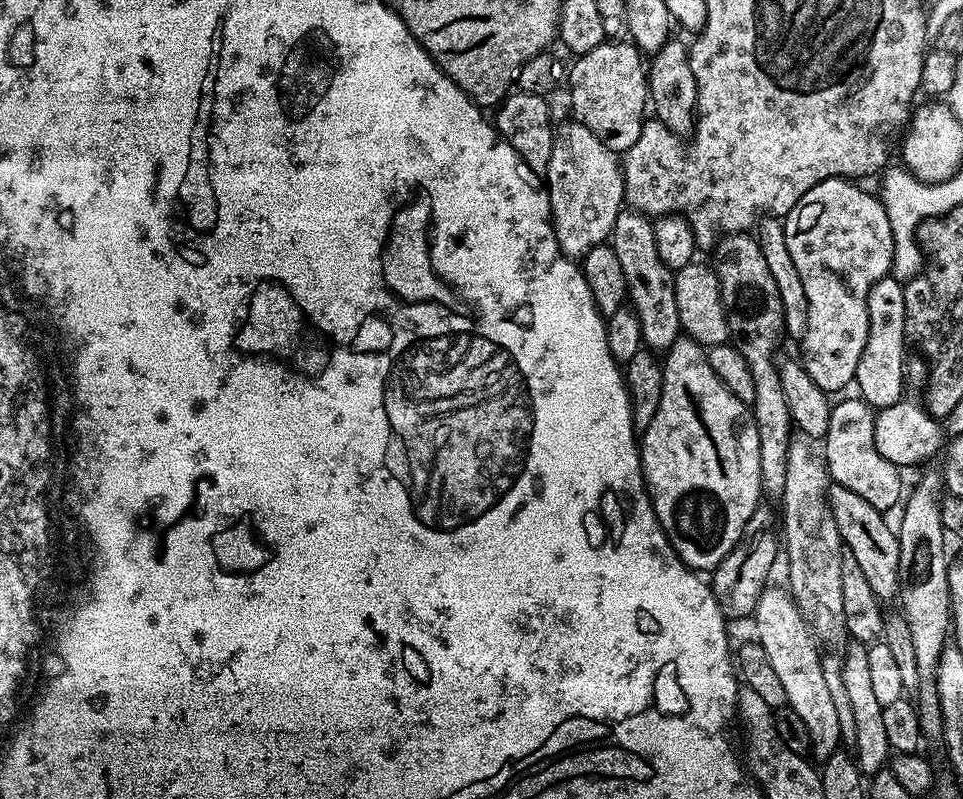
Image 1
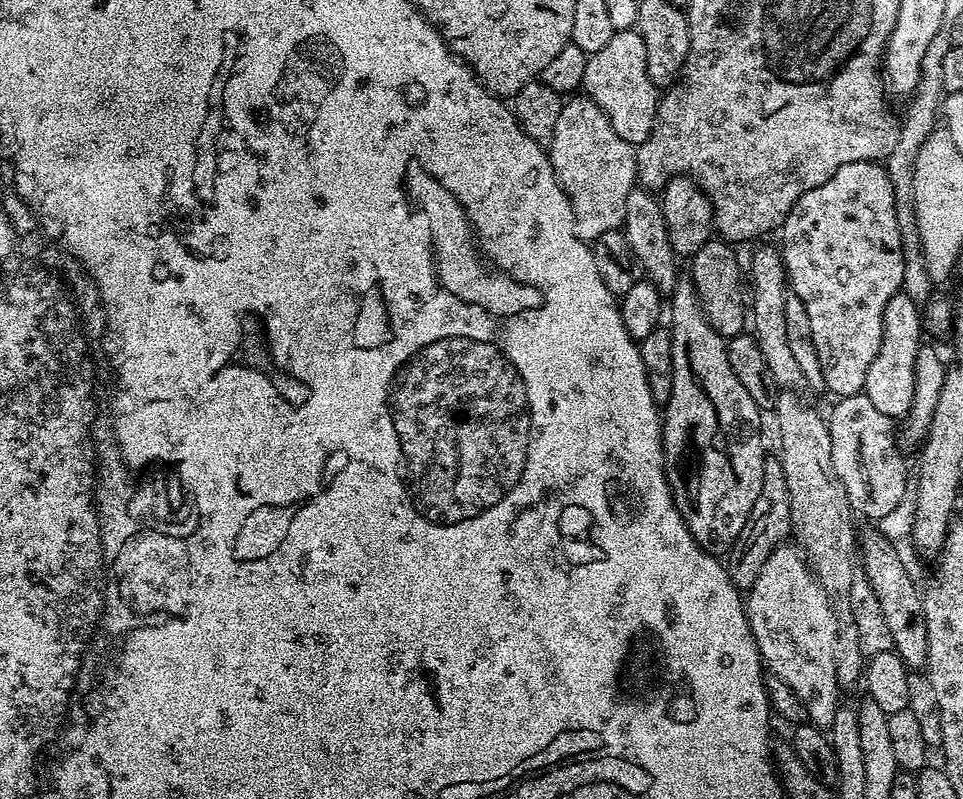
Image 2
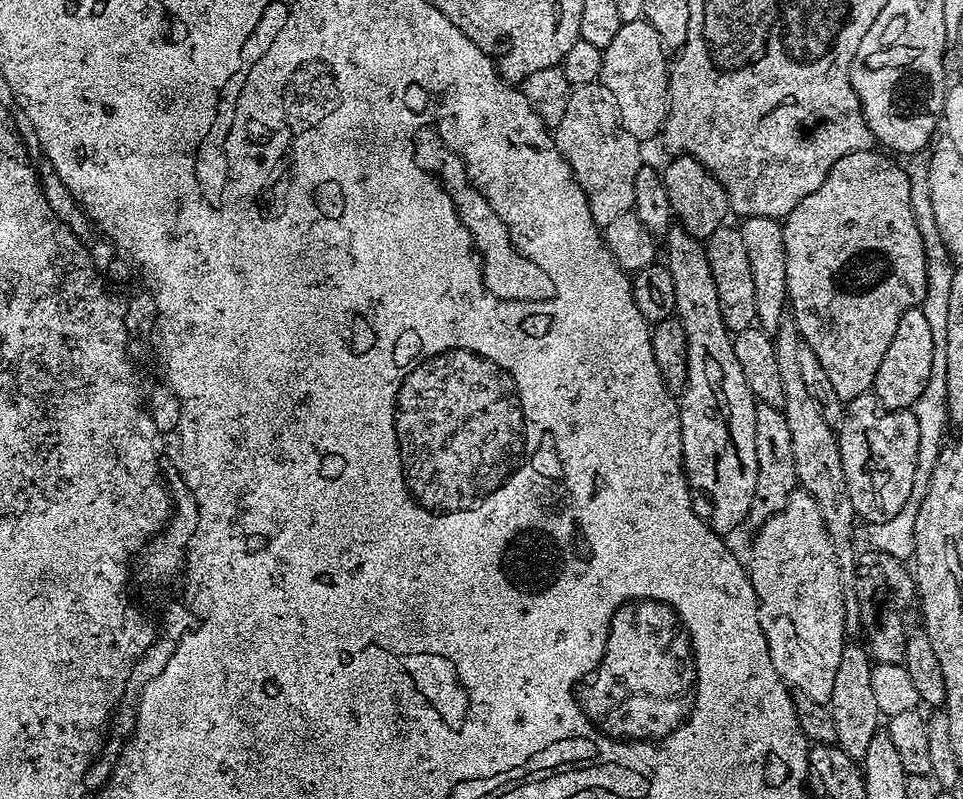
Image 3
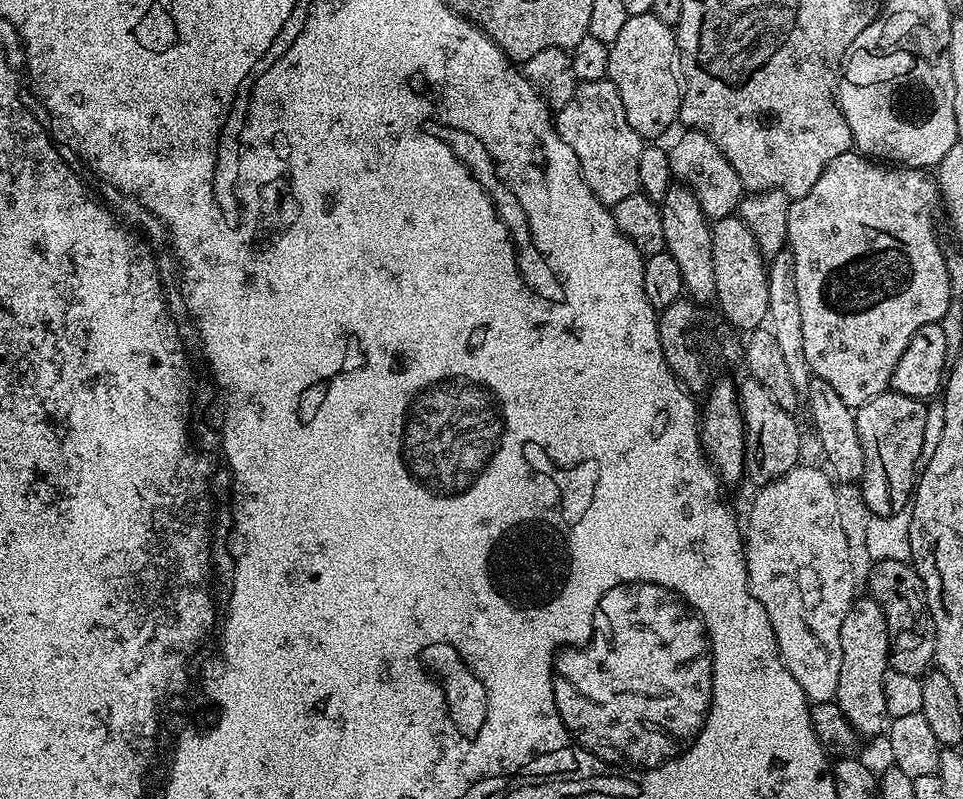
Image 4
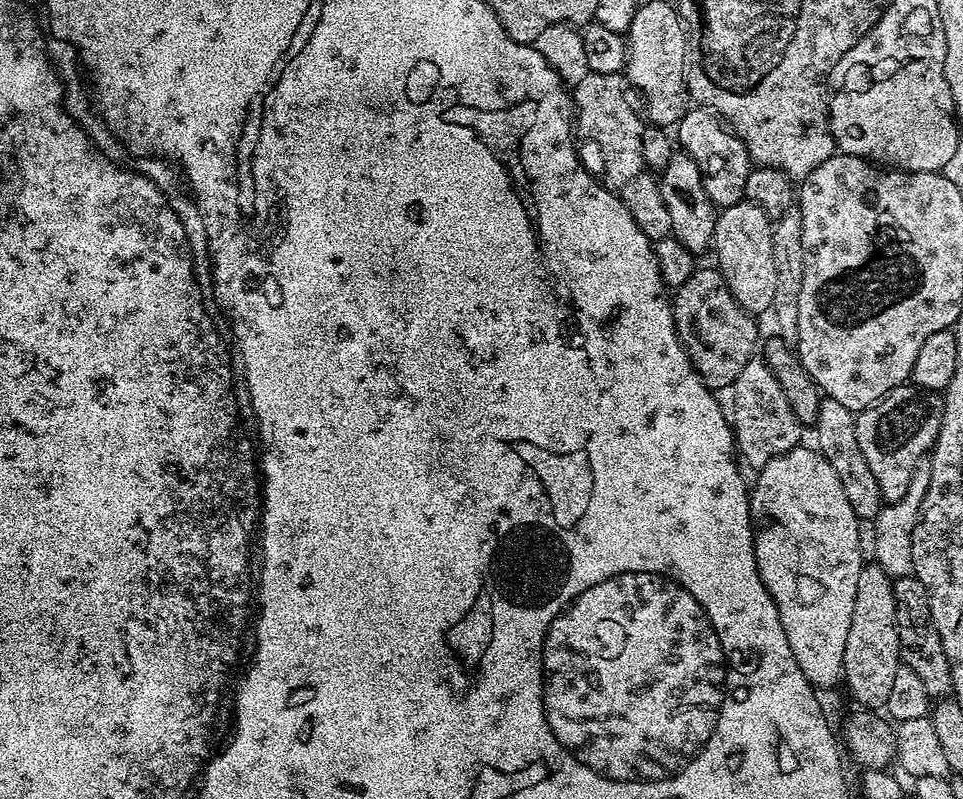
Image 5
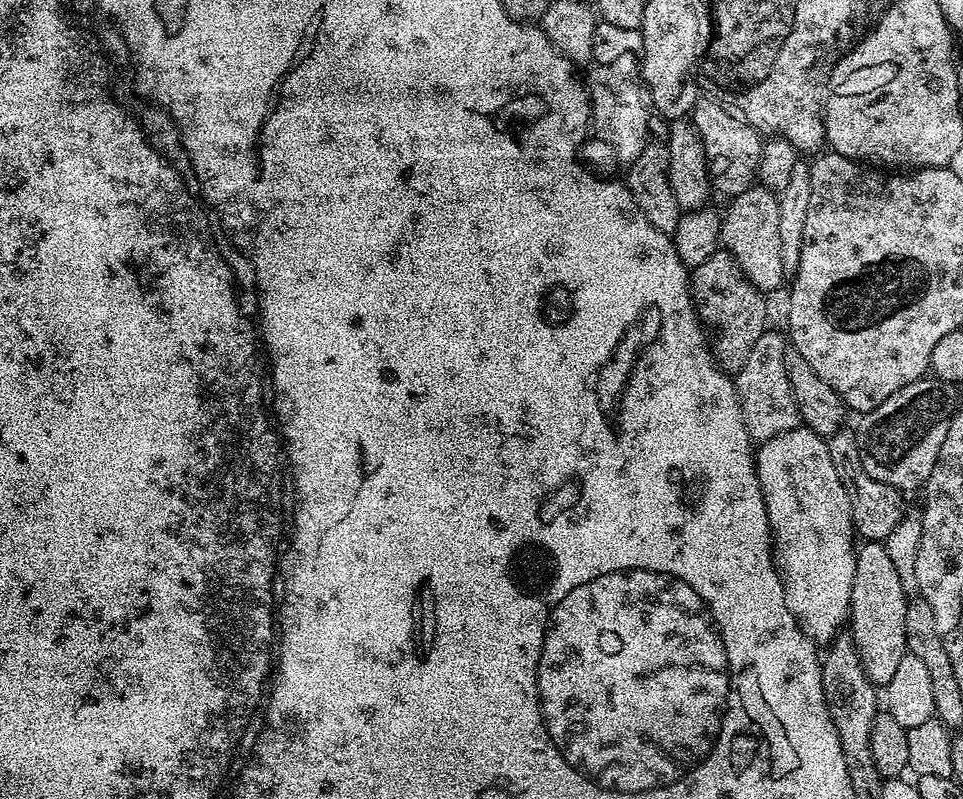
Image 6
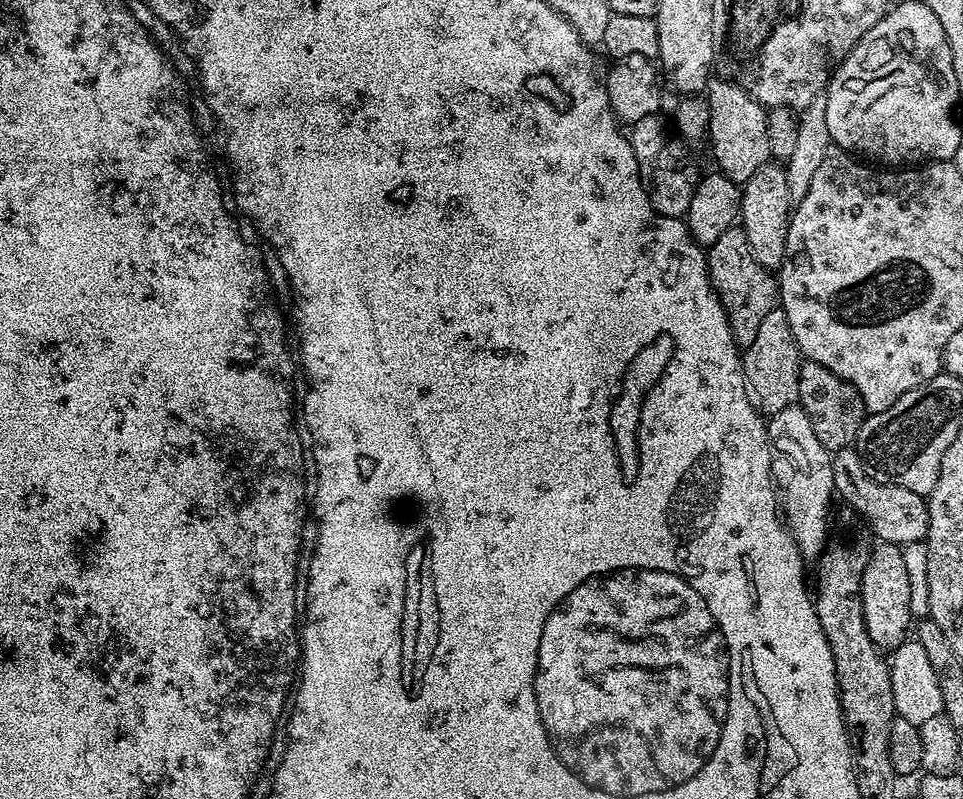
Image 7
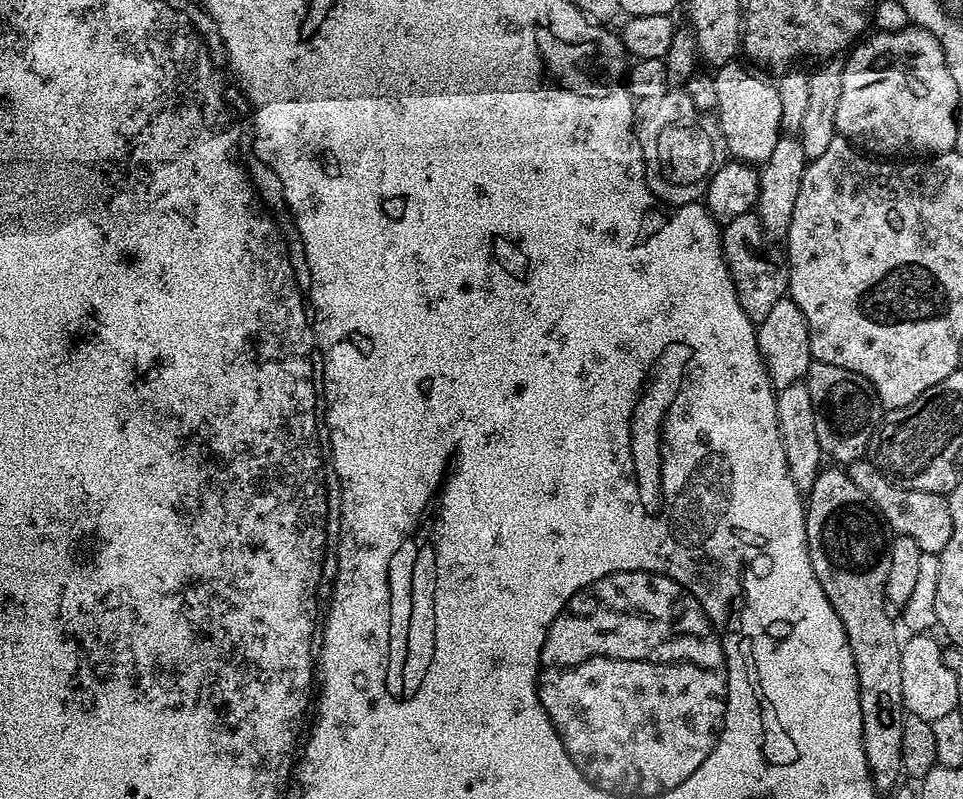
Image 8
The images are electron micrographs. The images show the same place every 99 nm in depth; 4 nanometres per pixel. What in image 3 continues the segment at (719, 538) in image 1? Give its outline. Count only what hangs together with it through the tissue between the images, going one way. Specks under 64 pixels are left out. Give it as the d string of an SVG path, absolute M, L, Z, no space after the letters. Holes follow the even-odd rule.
M679 226L669 228L666 239L668 241L662 244L662 256L670 270L670 278L674 278L674 316L682 322L682 330L686 334L686 382L684 391L678 396L684 473L688 476L689 488L708 495L712 503L712 528L718 533L729 534L740 523L743 525L747 521L750 502L754 502L754 485L758 483L758 450L754 446L758 401L746 382L746 374L742 374L742 366L738 366L732 336L718 306L718 286L714 286L704 244Z

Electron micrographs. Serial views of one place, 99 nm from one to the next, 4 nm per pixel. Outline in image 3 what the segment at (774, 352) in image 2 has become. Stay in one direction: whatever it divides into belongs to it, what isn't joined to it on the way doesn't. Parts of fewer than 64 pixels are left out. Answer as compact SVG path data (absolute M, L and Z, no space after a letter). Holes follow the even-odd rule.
M746 216L739 221L742 242L750 262L750 274L754 277L754 300L759 327L772 334L779 329L786 316L788 287L786 286L786 238L780 220L765 216Z

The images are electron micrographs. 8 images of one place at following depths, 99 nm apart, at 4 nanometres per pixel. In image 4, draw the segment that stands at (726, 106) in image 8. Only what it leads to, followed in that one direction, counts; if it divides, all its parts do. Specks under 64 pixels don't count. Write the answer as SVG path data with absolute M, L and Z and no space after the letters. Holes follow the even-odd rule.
M684 130L681 133L681 136L666 148L673 177L679 183L685 184L694 194L694 198L698 198L698 206L709 221L715 222L733 215L746 195L734 166L707 134L699 130Z

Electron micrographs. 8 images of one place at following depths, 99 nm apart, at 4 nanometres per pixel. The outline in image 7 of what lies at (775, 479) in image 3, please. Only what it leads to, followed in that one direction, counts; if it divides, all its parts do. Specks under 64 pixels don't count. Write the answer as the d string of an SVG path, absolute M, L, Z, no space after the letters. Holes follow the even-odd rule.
M777 306L762 318L762 326L758 326L758 338L743 349L744 382L757 409L765 417L778 414L778 410L793 407L799 401L798 370L801 355L798 342L788 325L783 308Z

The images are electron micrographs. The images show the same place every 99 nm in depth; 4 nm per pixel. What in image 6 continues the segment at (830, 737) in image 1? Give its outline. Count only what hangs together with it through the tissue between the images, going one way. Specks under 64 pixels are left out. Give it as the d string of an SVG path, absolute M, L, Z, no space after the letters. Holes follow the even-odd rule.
M801 426L794 430L786 430L786 434L778 434L763 441L755 449L754 455L760 489L764 491L768 525L772 528L776 566L784 580L788 611L794 614L801 630L816 645L827 646L849 619L848 607L854 586L858 540L854 535L850 498L846 494L846 486L842 486L834 470L834 462L830 462L827 439L814 434L809 428Z

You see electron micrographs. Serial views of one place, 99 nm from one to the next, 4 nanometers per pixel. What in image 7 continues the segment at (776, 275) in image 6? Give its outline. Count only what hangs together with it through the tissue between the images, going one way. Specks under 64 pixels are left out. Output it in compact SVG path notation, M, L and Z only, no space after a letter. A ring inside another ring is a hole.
M769 162L758 166L750 178L743 181L740 194L739 223L746 234L746 242L750 242L750 250L754 258L766 269L779 269L786 254L786 234L794 202L790 198L790 190L786 186L784 164Z

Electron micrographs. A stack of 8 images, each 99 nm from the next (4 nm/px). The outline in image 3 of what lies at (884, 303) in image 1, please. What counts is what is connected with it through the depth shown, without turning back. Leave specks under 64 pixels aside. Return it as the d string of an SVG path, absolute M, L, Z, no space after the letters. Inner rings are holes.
M921 307L911 308L902 316L898 322L898 330L894 334L894 342L890 342L890 350L886 350L886 358L882 358L882 366L878 368L878 374L876 375L876 383L874 385L874 395L885 408L889 410L908 410L911 409L912 405L918 402L918 394L922 394L922 390L926 390L926 384L930 382L930 368L934 362L934 339L930 332L930 325L926 322L926 316L923 314Z

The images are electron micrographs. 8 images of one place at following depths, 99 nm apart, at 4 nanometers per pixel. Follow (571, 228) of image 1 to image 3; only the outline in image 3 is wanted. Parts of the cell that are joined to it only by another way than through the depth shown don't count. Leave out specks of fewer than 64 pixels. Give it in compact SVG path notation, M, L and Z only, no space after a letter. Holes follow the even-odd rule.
M604 84L573 87L566 102L566 114L554 126L554 139L557 150L582 186L590 214L598 226L609 224L618 214L632 211L634 174L642 167L642 144L620 125L616 103Z

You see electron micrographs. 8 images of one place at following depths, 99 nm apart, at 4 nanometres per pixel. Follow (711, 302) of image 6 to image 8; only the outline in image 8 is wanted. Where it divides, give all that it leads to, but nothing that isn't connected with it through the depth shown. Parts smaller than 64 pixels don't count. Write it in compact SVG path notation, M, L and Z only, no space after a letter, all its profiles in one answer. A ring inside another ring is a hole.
M755 211L738 214L738 218L727 221L722 228L720 245L742 310L746 310L753 322L764 320L770 309L788 296L788 257L785 249L773 243Z

